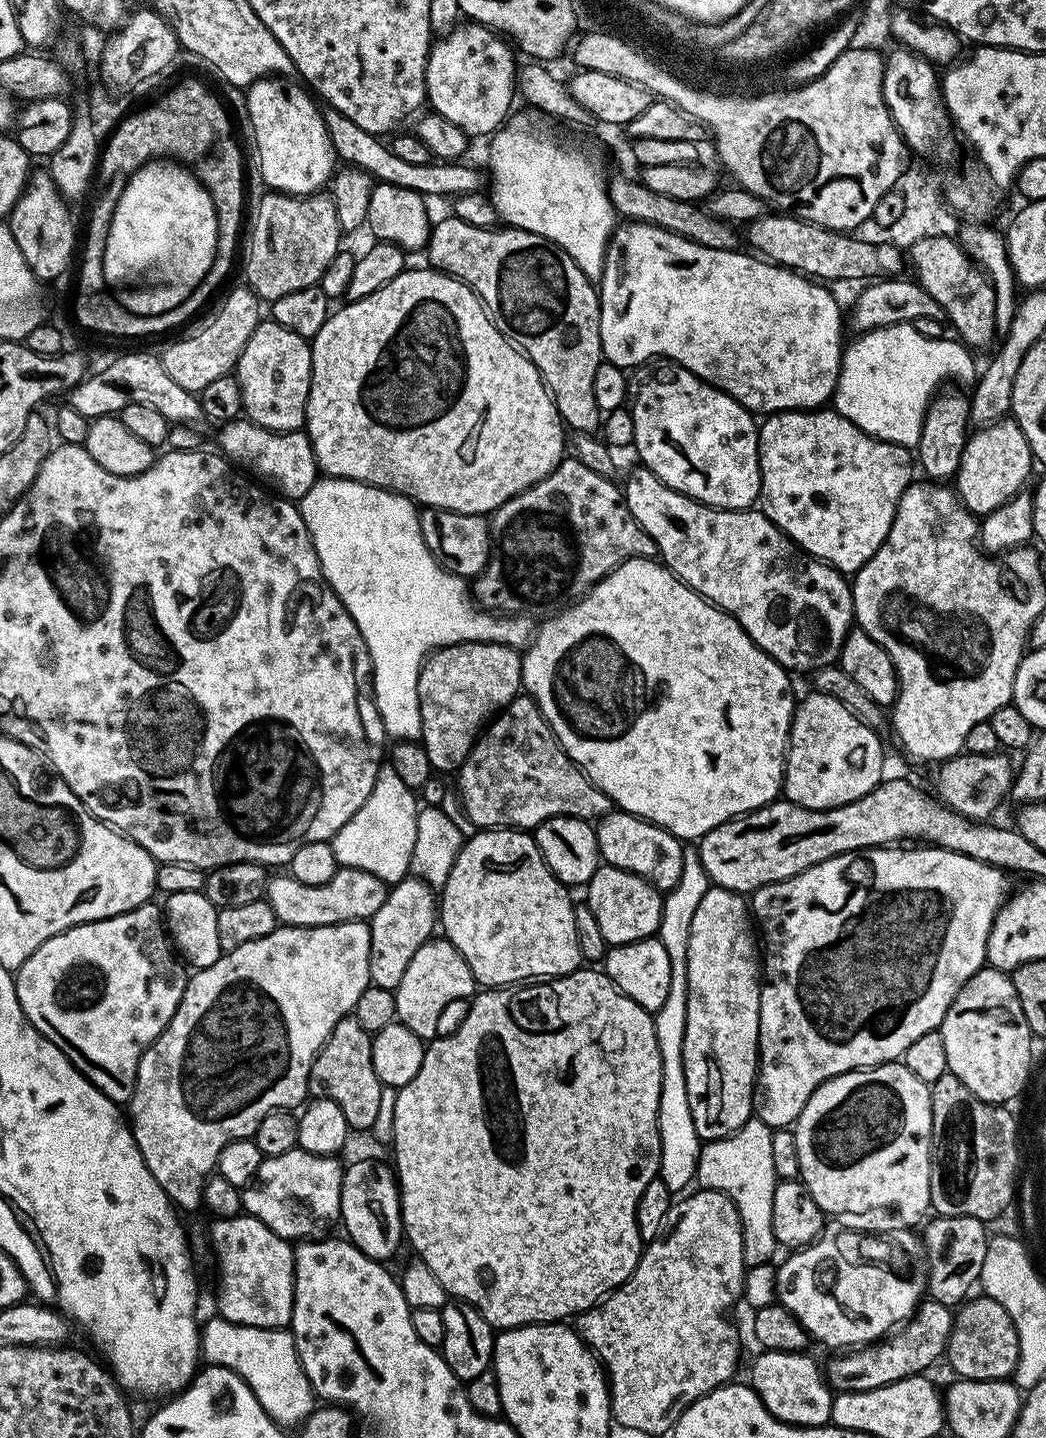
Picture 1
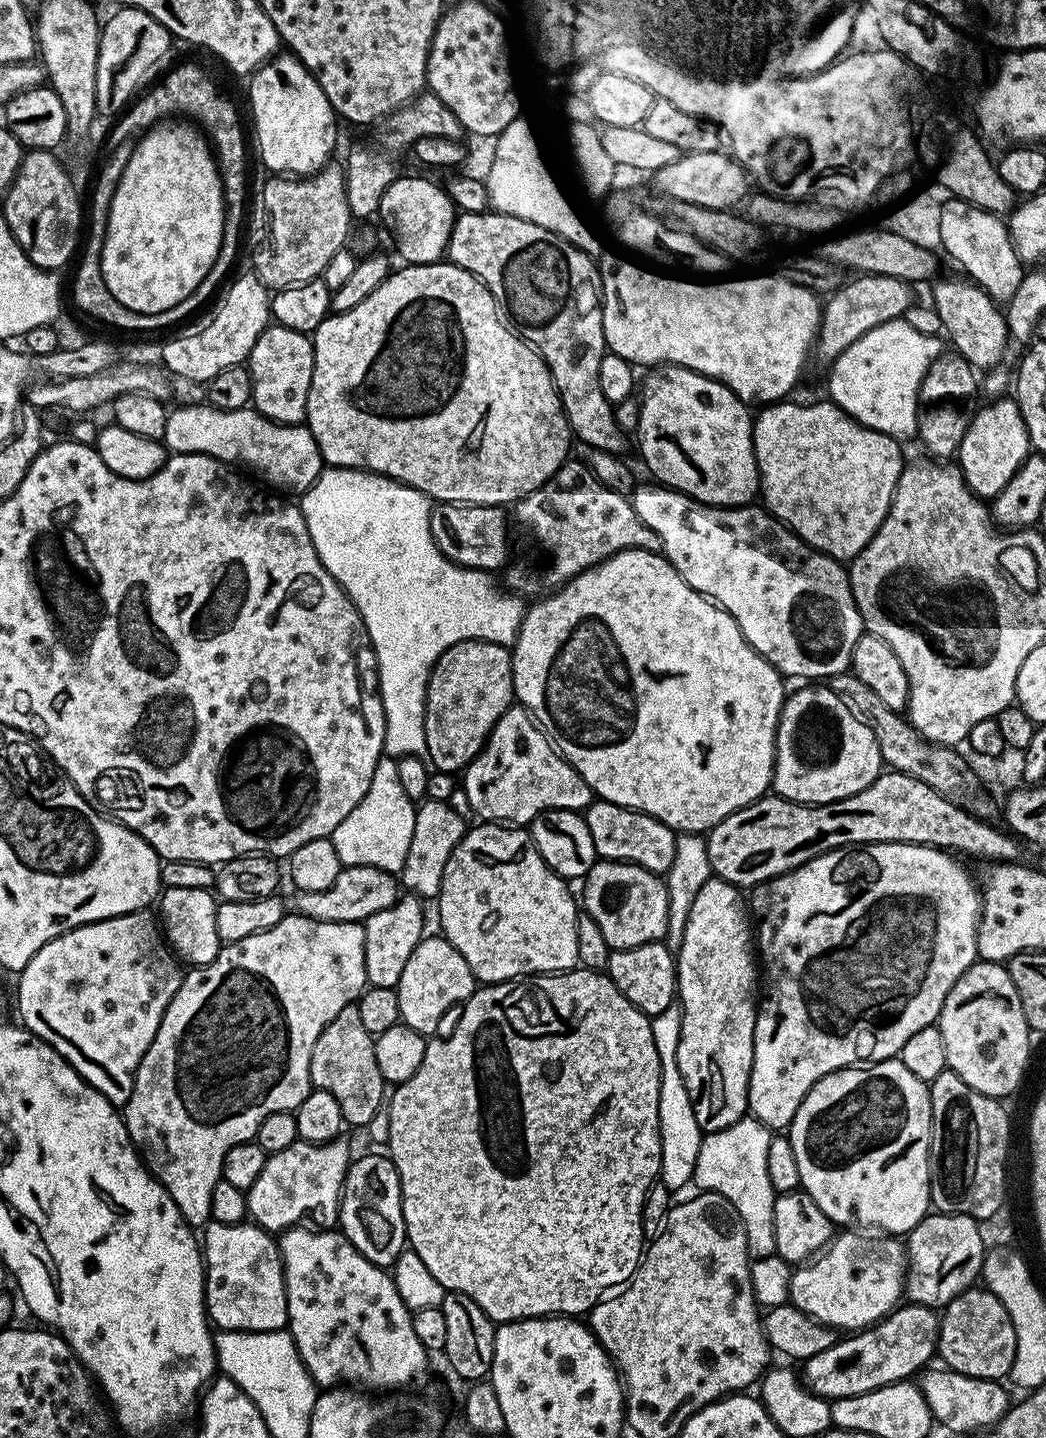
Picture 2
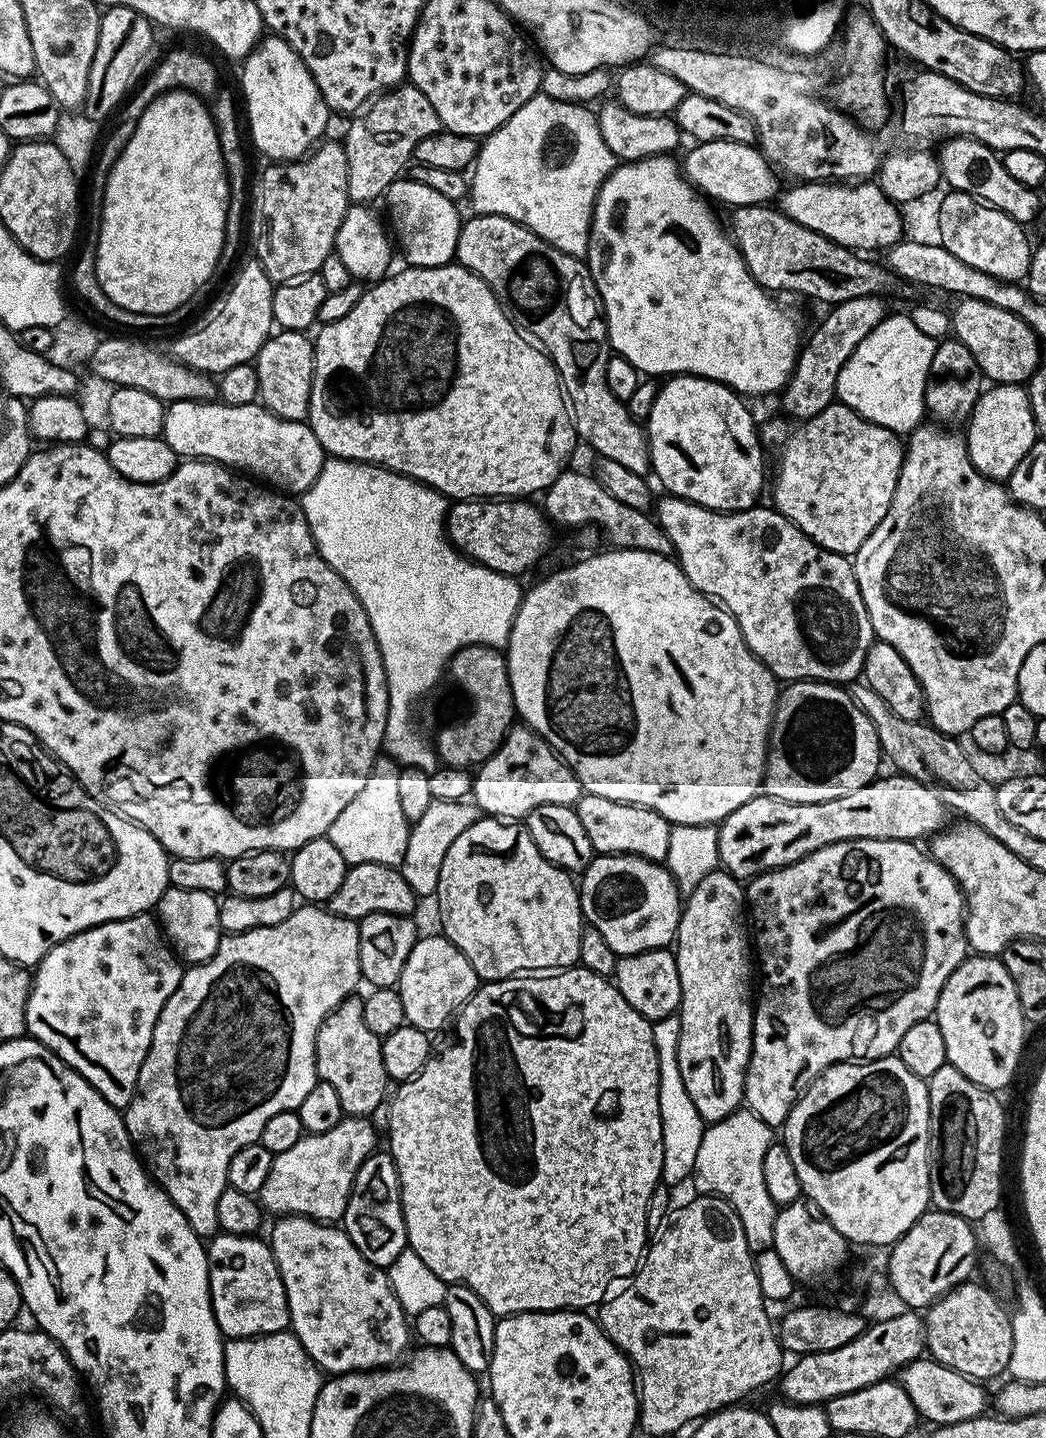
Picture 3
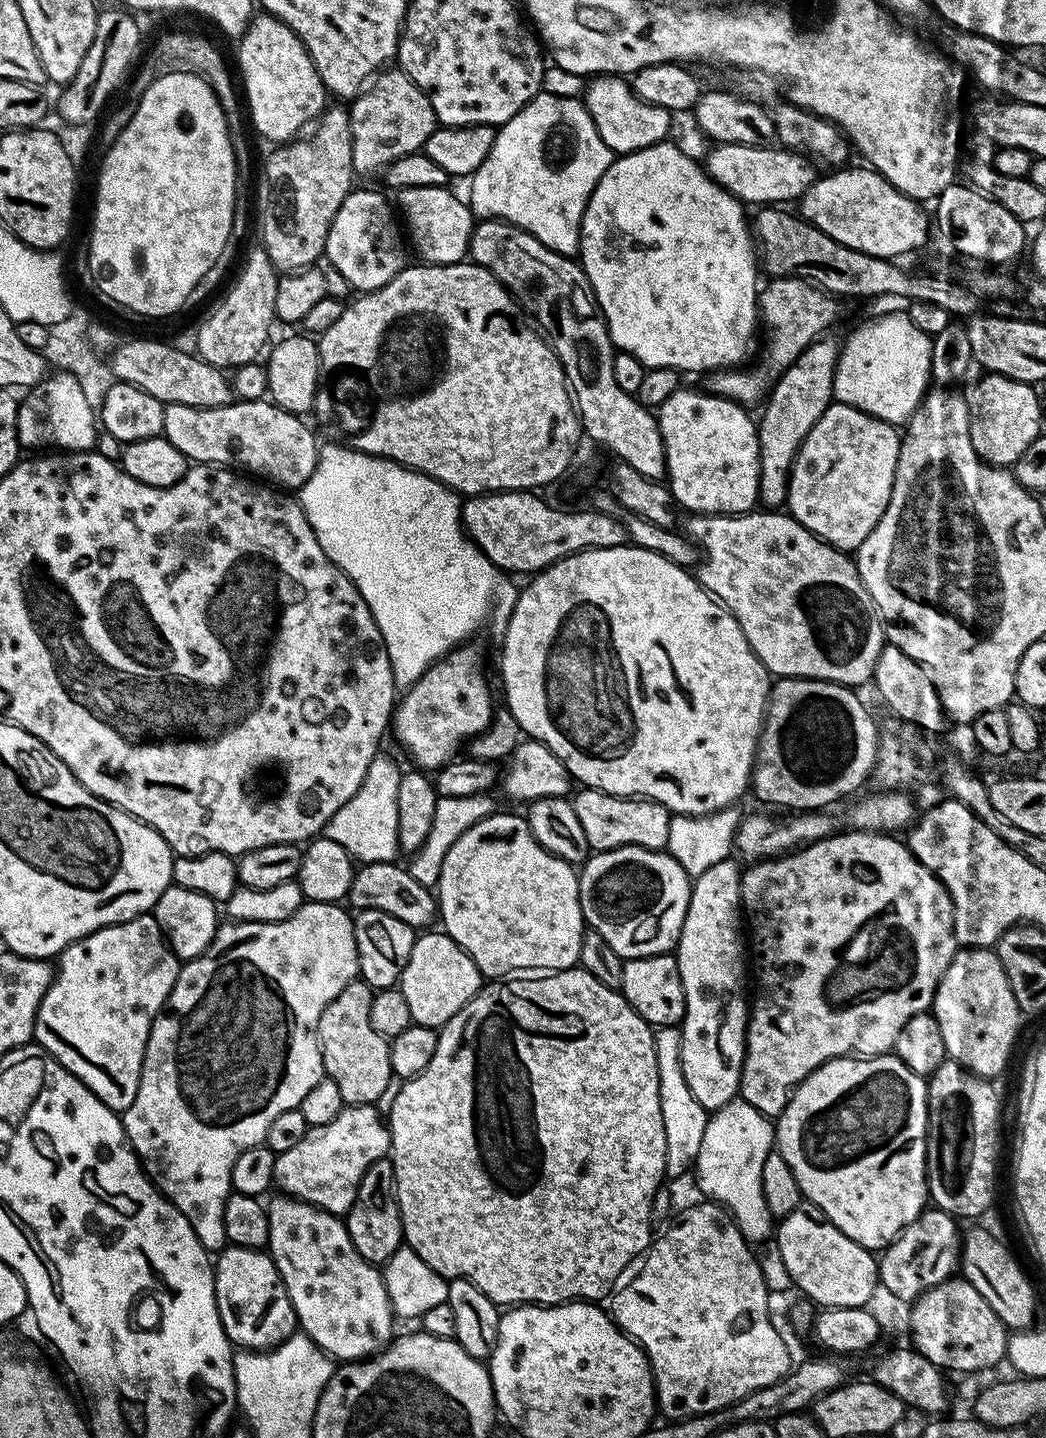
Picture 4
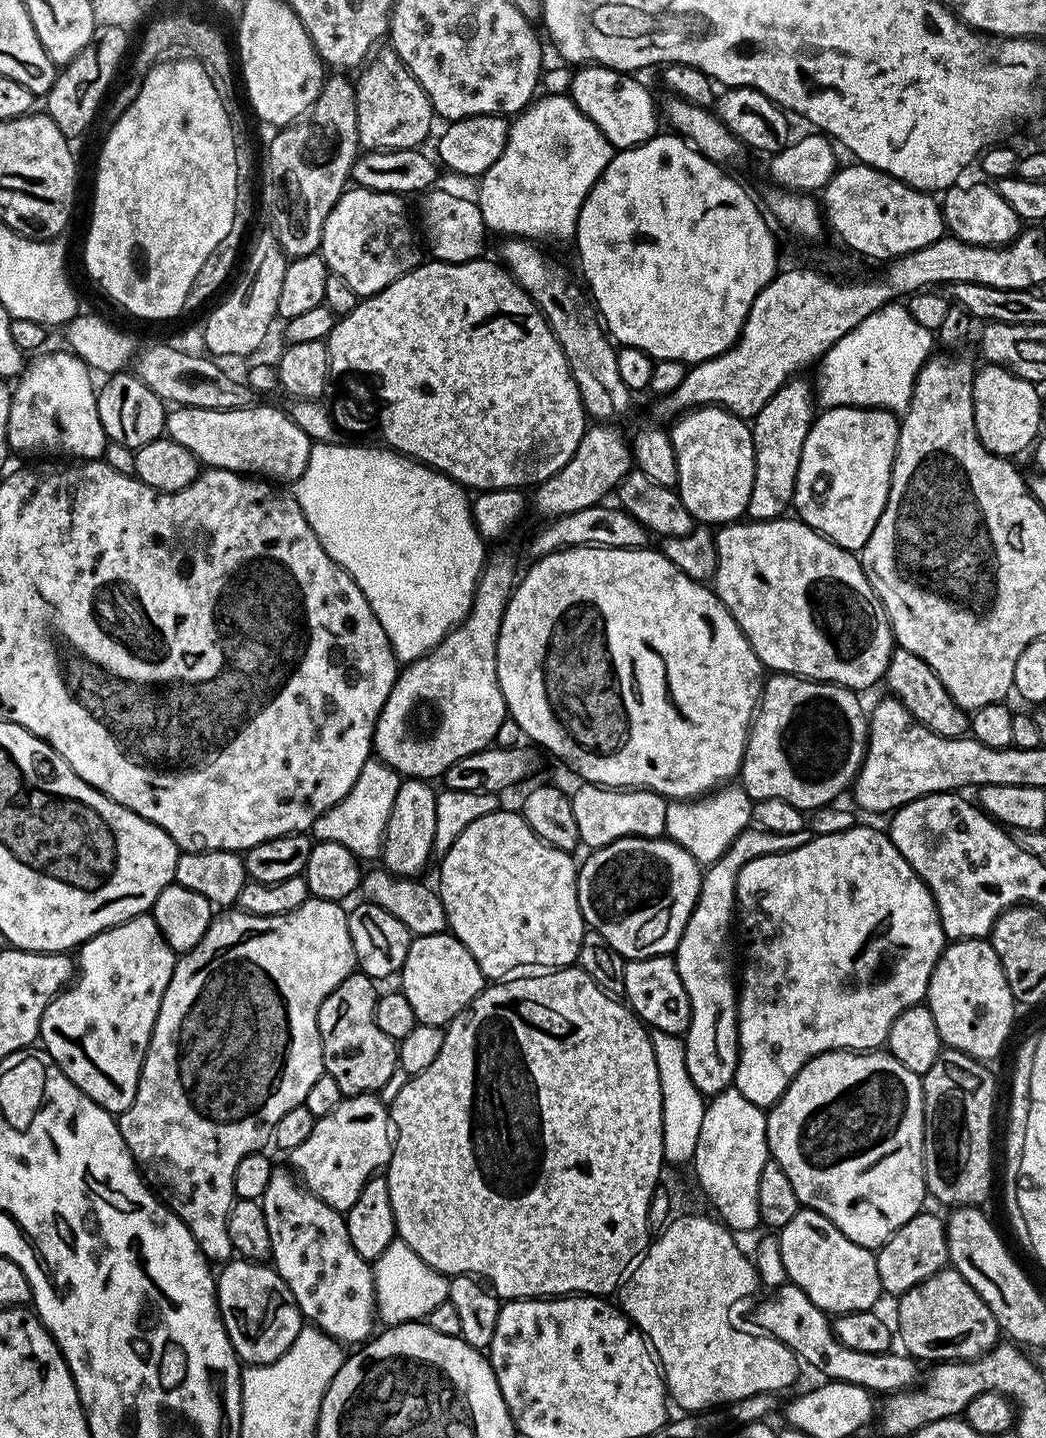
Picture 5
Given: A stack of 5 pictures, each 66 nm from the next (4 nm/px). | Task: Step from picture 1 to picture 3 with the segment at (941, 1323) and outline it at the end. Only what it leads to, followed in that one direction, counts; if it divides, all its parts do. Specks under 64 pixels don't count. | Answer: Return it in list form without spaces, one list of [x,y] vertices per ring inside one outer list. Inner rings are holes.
[[[908,1310],[896,1318],[869,1323],[860,1337],[847,1342],[836,1350],[823,1351],[822,1353],[806,1353],[797,1355],[783,1369],[779,1377],[779,1395],[791,1404],[819,1404],[827,1405],[829,1400],[838,1398],[842,1394],[854,1394],[854,1390],[862,1390],[866,1386],[874,1386],[880,1380],[895,1377],[901,1368],[905,1368],[910,1362],[921,1359],[925,1355],[926,1345],[924,1343],[924,1317],[919,1311]]]

